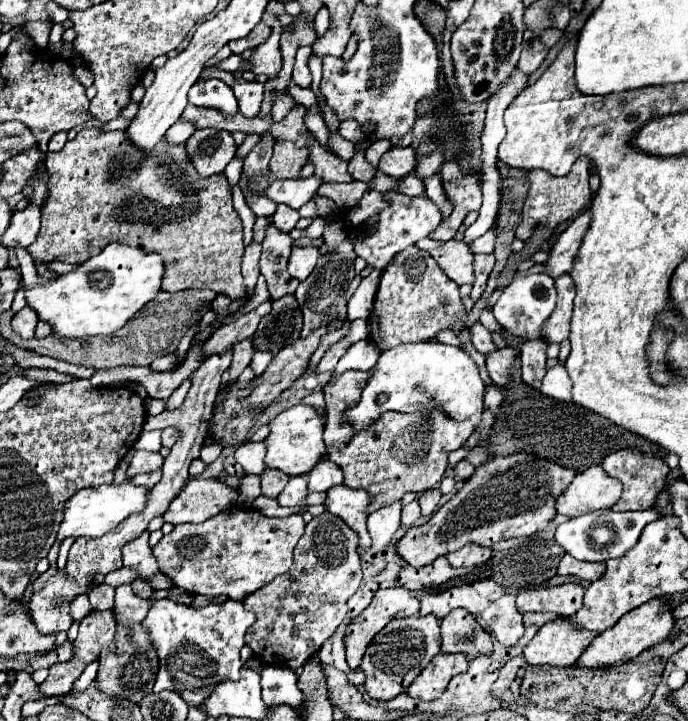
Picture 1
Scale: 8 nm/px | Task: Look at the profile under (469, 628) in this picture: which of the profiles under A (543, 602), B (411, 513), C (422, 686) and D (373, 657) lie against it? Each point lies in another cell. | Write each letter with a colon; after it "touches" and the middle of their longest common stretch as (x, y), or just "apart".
A: apart
B: apart
C: touches (455, 652)
D: touches (440, 636)

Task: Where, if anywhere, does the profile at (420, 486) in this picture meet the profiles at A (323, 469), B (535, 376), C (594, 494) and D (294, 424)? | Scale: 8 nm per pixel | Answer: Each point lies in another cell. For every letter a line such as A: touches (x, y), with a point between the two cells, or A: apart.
A: touches (340, 469)
B: apart
C: apart
D: touches (323, 434)

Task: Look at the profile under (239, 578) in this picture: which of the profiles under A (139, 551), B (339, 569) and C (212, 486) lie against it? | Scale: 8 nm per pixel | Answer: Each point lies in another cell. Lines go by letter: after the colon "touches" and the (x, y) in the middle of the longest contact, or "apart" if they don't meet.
A: touches (154, 559)
B: touches (281, 573)
C: touches (208, 518)

